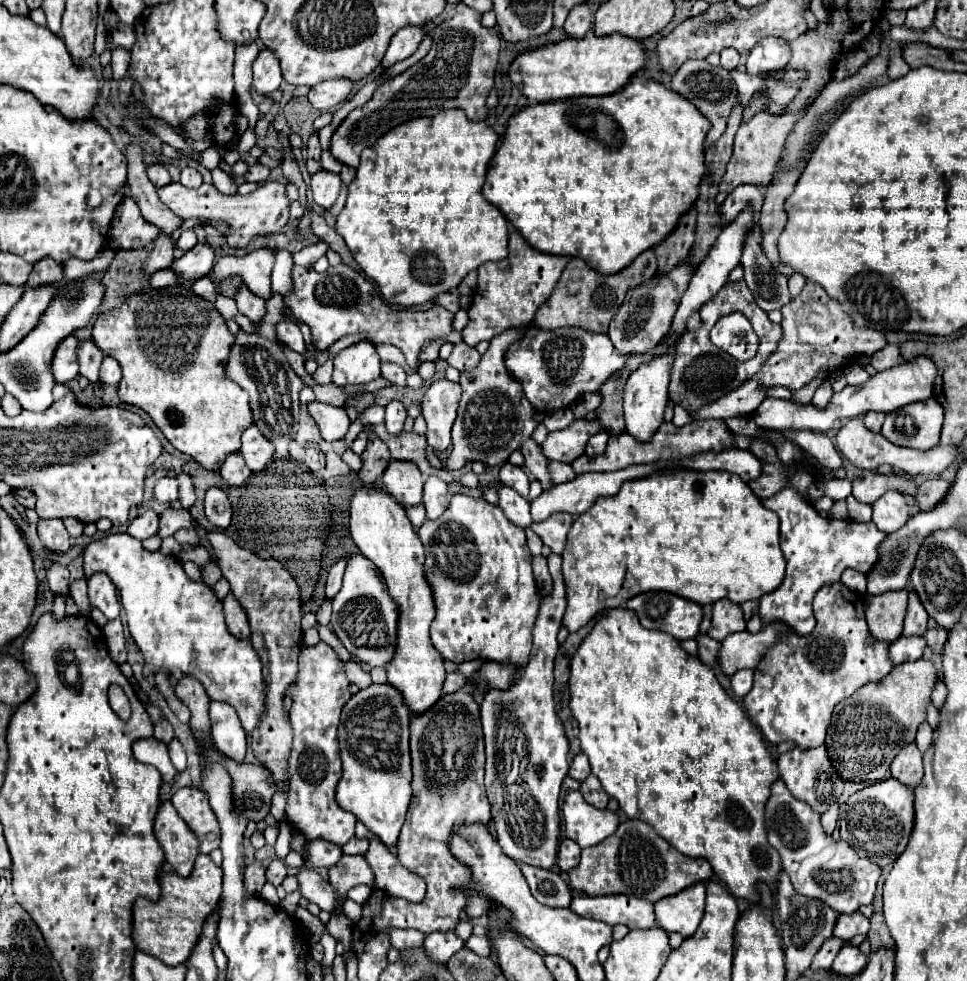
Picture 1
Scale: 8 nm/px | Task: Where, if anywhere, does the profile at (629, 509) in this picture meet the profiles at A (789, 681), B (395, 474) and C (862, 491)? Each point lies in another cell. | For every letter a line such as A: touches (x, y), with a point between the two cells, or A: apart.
A: apart
B: apart
C: apart

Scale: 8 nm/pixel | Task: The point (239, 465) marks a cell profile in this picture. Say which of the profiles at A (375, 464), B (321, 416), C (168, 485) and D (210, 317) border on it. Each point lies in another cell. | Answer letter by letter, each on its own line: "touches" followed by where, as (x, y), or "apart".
A: apart
B: apart
C: apart
D: touches (226, 457)

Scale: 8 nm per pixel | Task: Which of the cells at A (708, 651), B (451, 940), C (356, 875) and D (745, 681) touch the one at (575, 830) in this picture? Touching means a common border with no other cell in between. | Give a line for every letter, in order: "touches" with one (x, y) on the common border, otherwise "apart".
A: apart
B: apart
C: apart
D: apart

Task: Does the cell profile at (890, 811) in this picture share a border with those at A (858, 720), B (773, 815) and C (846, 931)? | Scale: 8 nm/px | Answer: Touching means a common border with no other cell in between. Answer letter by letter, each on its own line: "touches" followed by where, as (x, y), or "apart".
A: touches (879, 780)
B: touches (860, 854)
C: apart

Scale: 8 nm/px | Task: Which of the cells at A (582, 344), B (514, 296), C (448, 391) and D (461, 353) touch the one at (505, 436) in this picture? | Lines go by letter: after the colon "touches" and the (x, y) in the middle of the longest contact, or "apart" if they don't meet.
A: touches (512, 375)
B: touches (505, 332)
C: touches (456, 411)
D: touches (471, 366)

